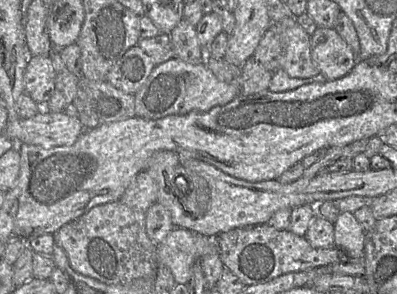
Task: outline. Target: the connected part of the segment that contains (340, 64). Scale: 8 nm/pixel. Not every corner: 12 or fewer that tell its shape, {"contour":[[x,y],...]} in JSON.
{"contour":[[317,28],[311,57],[327,80],[359,58],[334,28]]}

